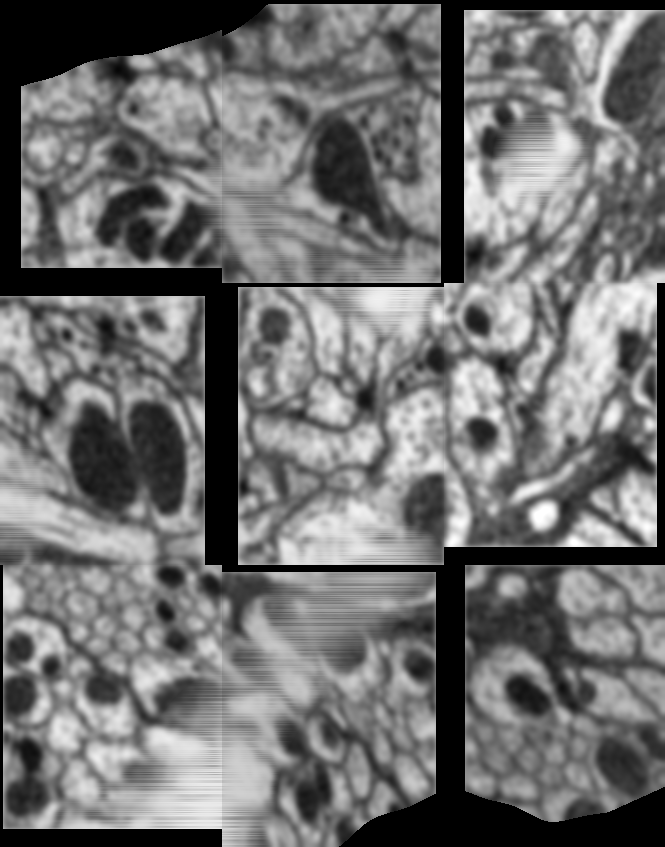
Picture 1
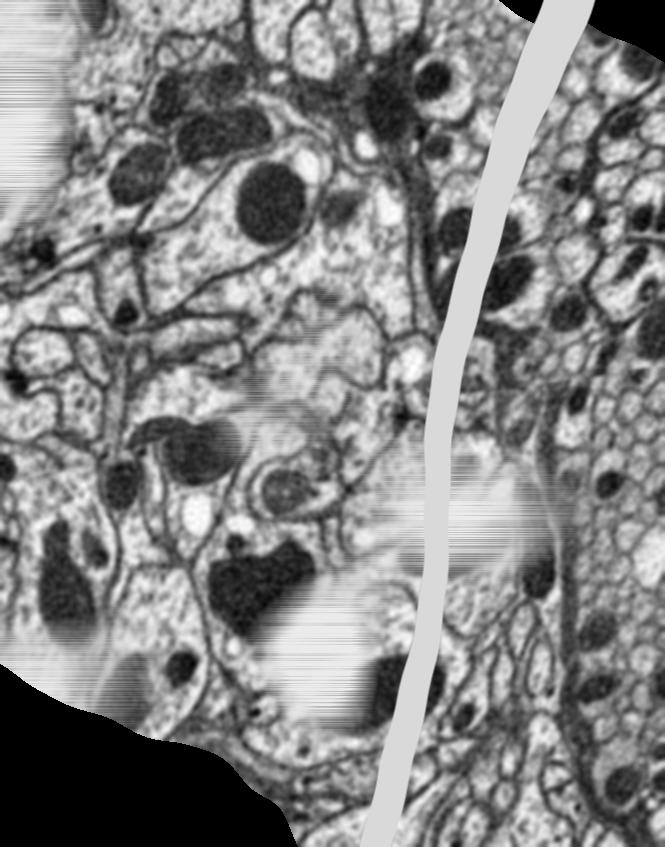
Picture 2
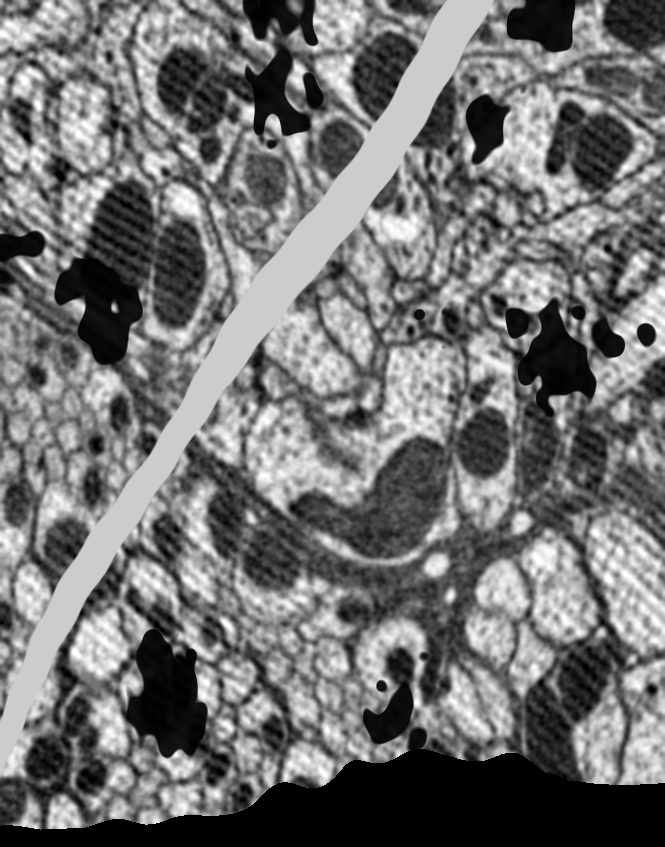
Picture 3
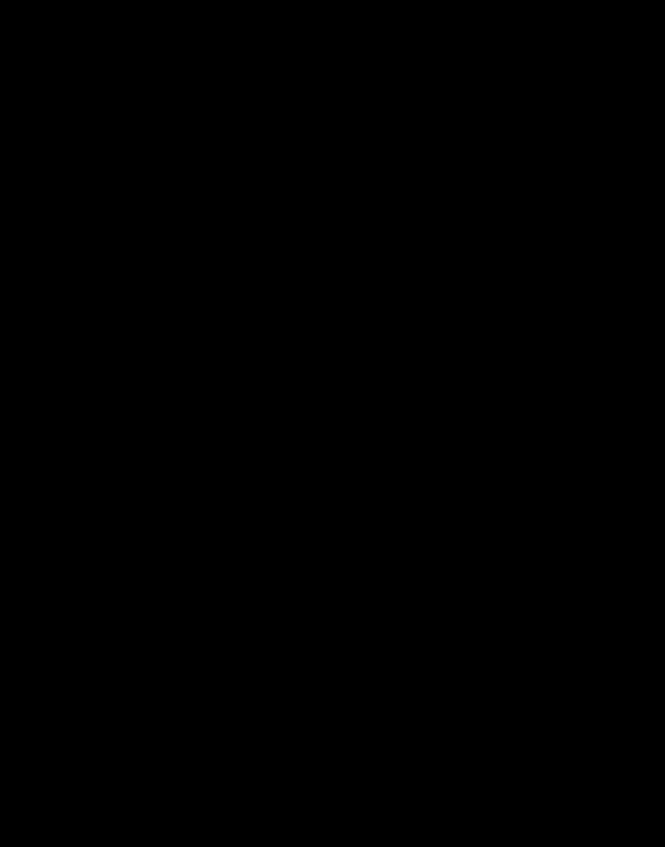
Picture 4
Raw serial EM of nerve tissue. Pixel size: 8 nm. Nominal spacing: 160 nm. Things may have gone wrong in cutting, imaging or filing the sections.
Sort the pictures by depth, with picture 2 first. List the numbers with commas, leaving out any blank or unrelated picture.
2, 3, 1

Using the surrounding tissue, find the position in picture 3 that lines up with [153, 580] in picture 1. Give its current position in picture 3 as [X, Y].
[99, 405]

